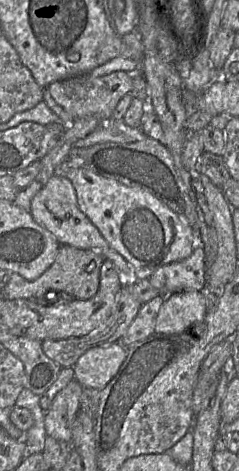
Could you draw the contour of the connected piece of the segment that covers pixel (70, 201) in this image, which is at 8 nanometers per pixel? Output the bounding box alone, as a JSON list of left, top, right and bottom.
[29,175,136,282]

